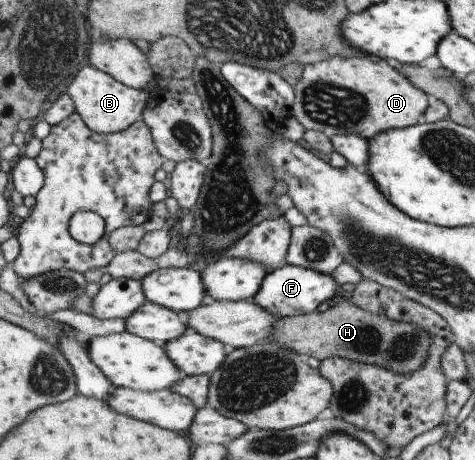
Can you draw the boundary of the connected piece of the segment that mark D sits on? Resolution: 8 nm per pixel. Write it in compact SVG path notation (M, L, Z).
M331 57L323 63L306 65L301 81L295 88L294 115L303 123L307 130L321 130L330 138L341 134L351 134L364 137L371 141L383 131L403 129L422 121L423 115L429 109L430 96L413 85L397 66L393 67L388 60L373 57Z

